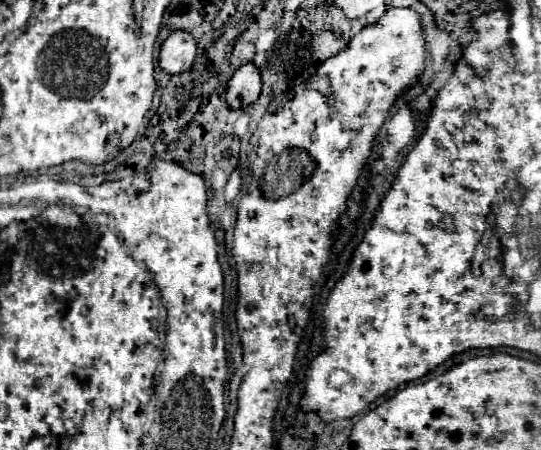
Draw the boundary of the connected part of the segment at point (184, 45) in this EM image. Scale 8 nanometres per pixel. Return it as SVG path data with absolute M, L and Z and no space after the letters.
M174 31L160 49L160 67L166 73L184 73L196 61L196 39L188 31Z

